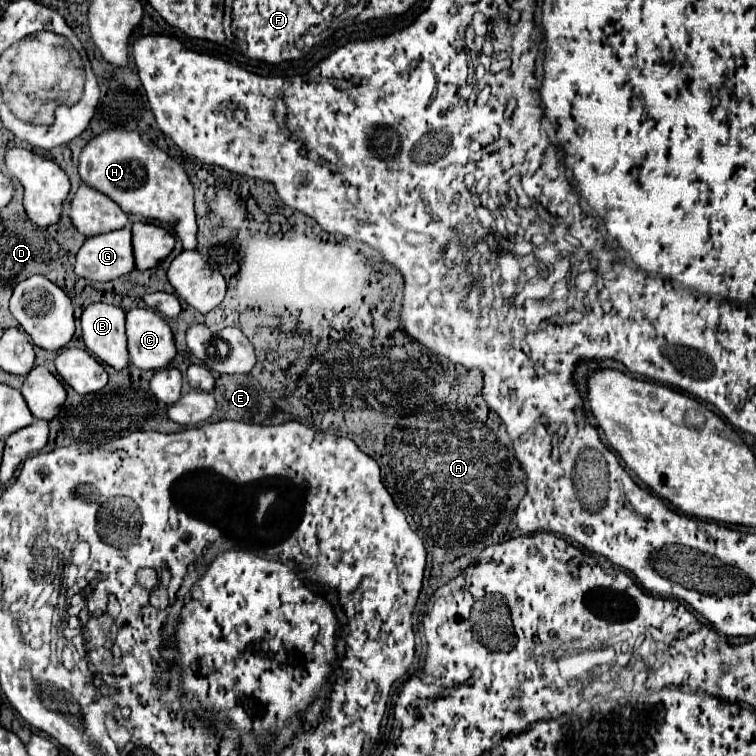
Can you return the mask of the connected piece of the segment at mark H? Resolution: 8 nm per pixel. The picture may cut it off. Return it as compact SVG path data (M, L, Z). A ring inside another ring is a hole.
M108 130L92 138L82 154L78 172L84 184L104 192L126 214L144 216L168 224L176 230L184 250L196 248L196 214L194 214L194 188L186 172L162 152L148 136L128 130Z

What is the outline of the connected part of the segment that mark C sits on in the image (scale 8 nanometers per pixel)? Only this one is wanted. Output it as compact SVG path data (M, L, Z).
M130 310L126 314L126 334L130 362L142 370L166 368L176 356L172 330L154 310Z

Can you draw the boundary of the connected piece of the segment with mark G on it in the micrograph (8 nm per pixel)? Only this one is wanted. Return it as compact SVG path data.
M130 228L88 238L76 254L74 270L90 282L110 282L130 274L134 270Z

